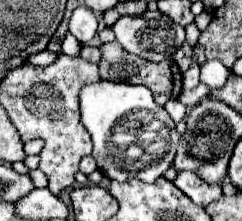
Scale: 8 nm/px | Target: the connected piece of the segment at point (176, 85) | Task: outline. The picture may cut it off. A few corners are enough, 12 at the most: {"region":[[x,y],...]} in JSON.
{"region":[[102,44],[100,78],[144,84],[164,106],[182,90],[172,60],[144,62]]}

